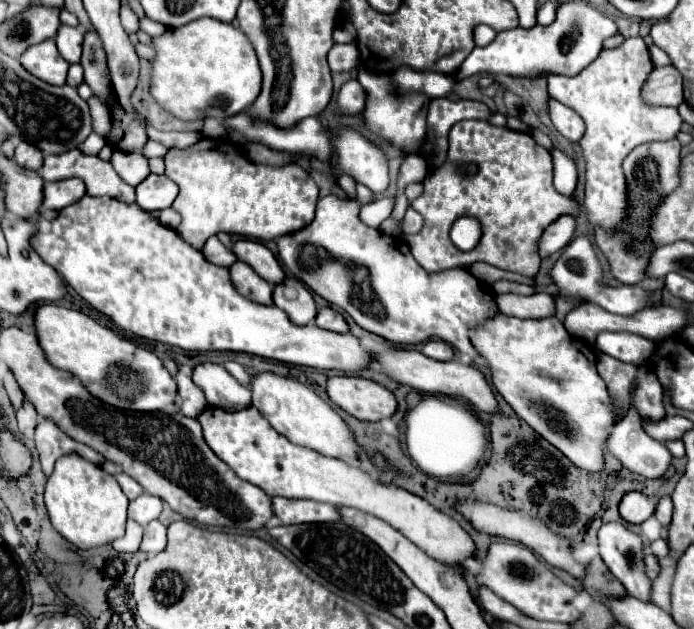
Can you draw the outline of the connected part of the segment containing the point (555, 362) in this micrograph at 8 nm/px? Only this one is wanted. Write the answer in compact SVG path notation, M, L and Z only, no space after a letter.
M496 312L496 316L474 324L470 328L470 342L474 344L476 352L488 362L492 384L512 406L518 418L522 418L552 446L556 446L578 468L584 468L588 472L604 470L604 446L610 436L610 428L622 416L614 412L614 400L608 394L604 380L596 372L596 350L592 350L588 342L574 340L556 316L544 320L522 320L516 316L506 316L502 312Z

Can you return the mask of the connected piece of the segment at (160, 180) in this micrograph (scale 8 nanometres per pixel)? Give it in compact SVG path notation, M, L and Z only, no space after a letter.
M150 174L136 186L136 200L148 212L172 206L176 196L178 196L178 186L166 174L162 176Z

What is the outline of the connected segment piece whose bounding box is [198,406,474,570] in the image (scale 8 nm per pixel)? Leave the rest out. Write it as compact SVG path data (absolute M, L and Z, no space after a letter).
M248 406L238 412L226 412L222 408L206 408L198 422L202 424L206 444L214 450L214 454L224 460L236 474L260 486L268 496L284 496L284 498L306 498L316 502L328 502L334 506L352 506L364 512L370 512L396 530L400 530L408 540L420 546L434 560L452 566L458 570L458 564L464 564L466 558L474 554L474 542L460 528L460 524L430 506L424 498L410 494L404 488L388 486L376 482L360 468L348 466L344 460L320 456L312 448L302 448L298 444L290 444L286 436L278 434L270 428L270 422L254 408Z

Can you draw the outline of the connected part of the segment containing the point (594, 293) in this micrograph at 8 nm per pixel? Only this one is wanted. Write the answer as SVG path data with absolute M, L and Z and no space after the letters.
M576 236L562 252L562 256L556 260L554 268L550 270L550 280L556 284L560 296L568 298L568 300L582 300L582 302L590 302L596 304L612 314L618 316L632 316L644 308L652 308L656 306L652 302L652 292L640 288L640 286L608 286L604 282L604 272L602 272L602 264L590 244L590 240L586 236Z

